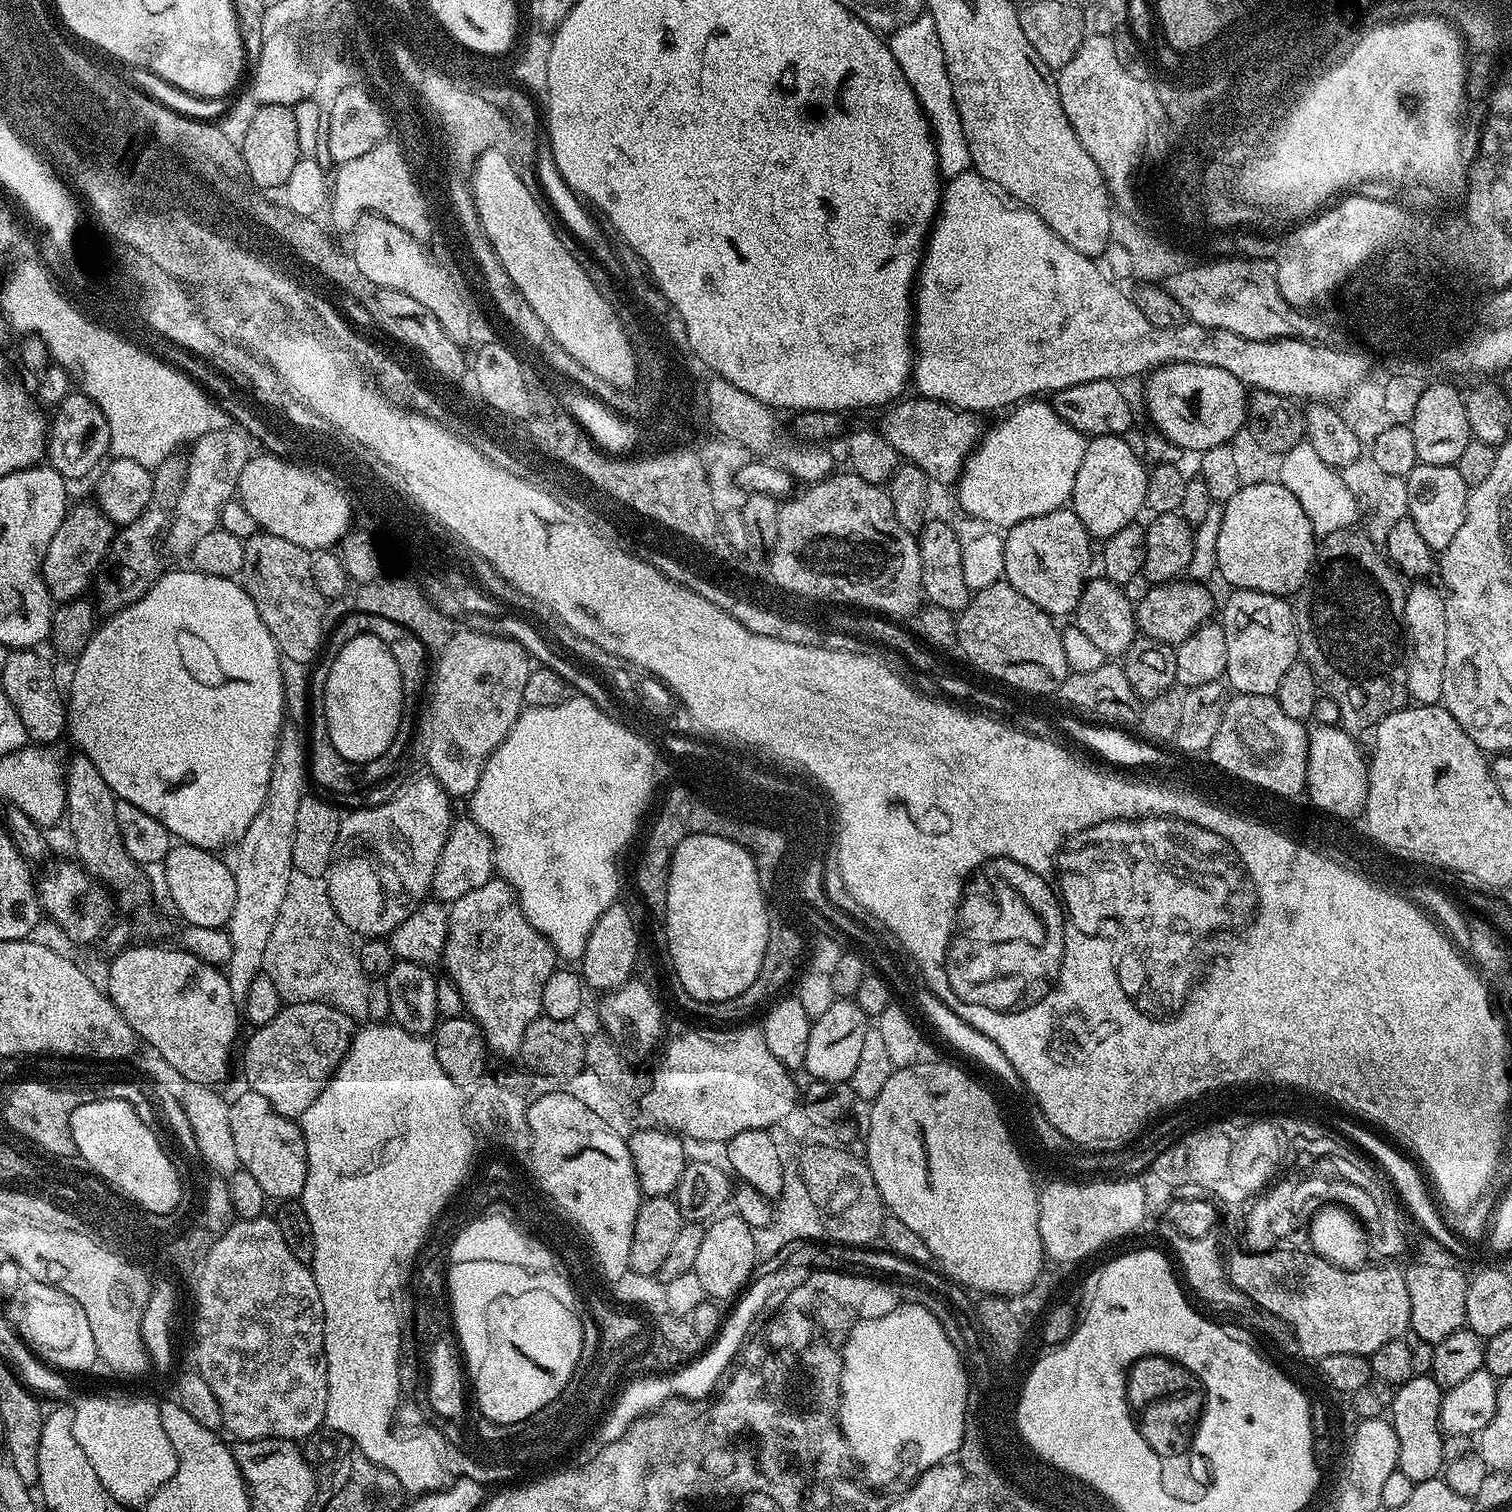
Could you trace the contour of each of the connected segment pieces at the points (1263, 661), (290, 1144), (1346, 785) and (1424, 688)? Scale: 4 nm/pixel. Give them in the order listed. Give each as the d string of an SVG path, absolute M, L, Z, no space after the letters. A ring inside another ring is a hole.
M1249 588L1236 590L1231 593L1233 596L1229 598L1225 604L1222 604L1222 612L1224 608L1224 617L1222 623L1224 625L1224 633L1226 634L1226 684L1233 693L1236 694L1258 694L1259 696L1275 696L1278 686L1282 686L1282 677L1285 676L1286 670L1290 670L1290 666L1294 666L1298 662L1300 656L1300 625L1298 623L1298 612L1295 607L1288 605L1289 601L1283 596L1275 596L1274 594L1266 594L1265 592L1255 592Z
M244 1090L236 1101L229 1103L228 1117L240 1168L258 1181L265 1197L273 1196L276 1202L292 1202L303 1197L308 1159L304 1131L299 1123L293 1117L278 1114L266 1098L251 1090Z
M1316 726L1308 734L1308 782L1306 789L1324 808L1330 809L1330 814L1353 813L1360 808L1364 800L1364 780L1368 776L1368 760L1360 753L1360 748L1347 736L1349 733L1340 726Z
M1428 582L1413 583L1404 593L1406 602L1404 627L1407 639L1410 641L1410 655L1406 665L1408 695L1417 705L1440 704L1444 698L1446 682L1446 630L1450 609L1441 589L1431 588L1424 583Z

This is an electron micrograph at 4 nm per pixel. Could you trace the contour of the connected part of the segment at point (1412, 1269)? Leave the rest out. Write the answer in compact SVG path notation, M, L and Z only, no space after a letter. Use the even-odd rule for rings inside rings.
M1412 1264L1403 1269L1406 1294L1410 1294L1410 1328L1427 1344L1442 1342L1465 1327L1469 1277L1448 1264Z

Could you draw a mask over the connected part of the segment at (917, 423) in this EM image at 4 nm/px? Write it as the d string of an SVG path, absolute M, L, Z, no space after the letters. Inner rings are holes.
M915 397L899 401L887 414L880 431L891 444L899 457L923 470L927 479L942 484L953 485L963 471L964 463L979 441L982 428L979 428L973 413L956 409L939 400Z

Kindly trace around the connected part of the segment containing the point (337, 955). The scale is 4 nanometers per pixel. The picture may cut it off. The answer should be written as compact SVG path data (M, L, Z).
M293 871L269 932L261 971L274 982L281 1001L287 1005L314 1001L328 1004L351 1016L365 1015L369 979L361 966L361 953L358 944L356 948L354 938L356 939L356 936L351 927L342 924L336 916L330 904L325 881L319 877Z

